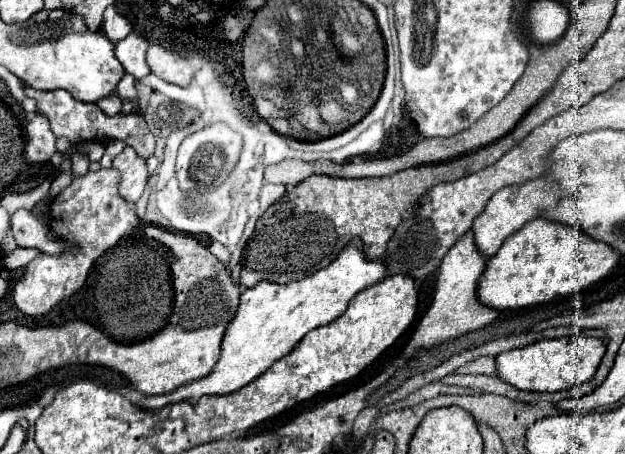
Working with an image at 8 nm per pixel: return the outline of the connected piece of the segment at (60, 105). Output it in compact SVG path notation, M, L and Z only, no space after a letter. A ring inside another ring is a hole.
M25 86L25 94L29 98L37 100L37 114L45 114L51 122L51 130L57 138L67 136L71 144L77 144L79 140L125 140L129 146L133 146L133 150L143 156L149 158L155 150L155 138L147 128L145 118L139 112L131 112L131 114L117 114L117 116L105 116L105 112L101 112L101 108L97 108L97 104L89 104L89 102L79 102L75 100L67 90L53 90L53 92L43 92L43 90L35 90L31 86Z

